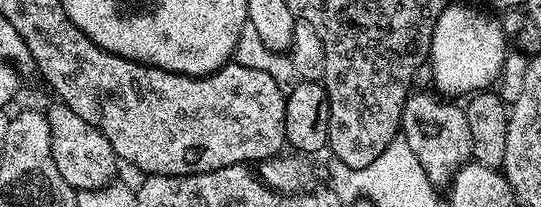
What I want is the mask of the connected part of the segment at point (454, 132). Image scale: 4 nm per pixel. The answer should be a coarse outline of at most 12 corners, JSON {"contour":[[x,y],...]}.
{"contour":[[410,92],[399,133],[431,183],[445,187],[473,156],[460,104]]}

